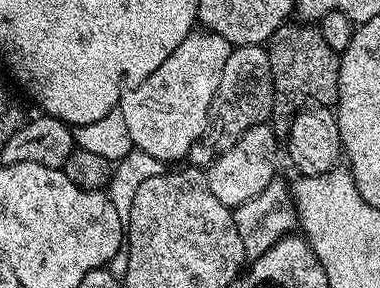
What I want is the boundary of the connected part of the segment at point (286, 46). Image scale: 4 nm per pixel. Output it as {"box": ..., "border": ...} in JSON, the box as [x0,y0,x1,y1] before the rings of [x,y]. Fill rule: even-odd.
{"box":[268,22,339,138],"border":[[[287,22],[274,31],[268,41],[274,79],[272,127],[279,138],[290,130],[290,121],[307,106],[330,106],[338,99],[339,53],[324,42],[320,30],[310,22]]]}

